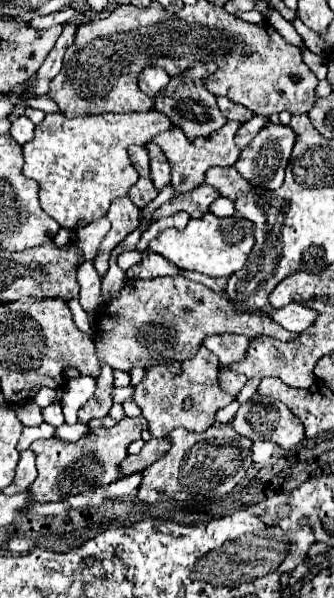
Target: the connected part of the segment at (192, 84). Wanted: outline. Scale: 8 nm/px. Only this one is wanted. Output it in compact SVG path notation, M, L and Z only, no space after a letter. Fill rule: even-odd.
M193 63L193 67L189 67L189 71L185 71L185 75L175 75L169 81L169 87L165 87L165 91L161 91L161 95L157 95L157 99L153 99L155 109L161 111L171 123L173 127L179 127L185 137L189 141L193 141L195 137L207 137L209 133L217 131L219 127L225 125L225 115L221 115L215 95L209 93L201 79L205 79L205 75L209 75L207 71L215 71L215 63L209 65L201 65L201 63Z

